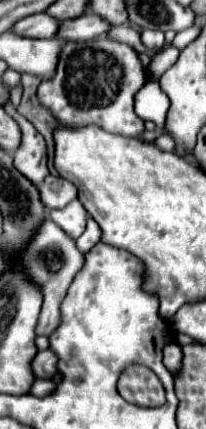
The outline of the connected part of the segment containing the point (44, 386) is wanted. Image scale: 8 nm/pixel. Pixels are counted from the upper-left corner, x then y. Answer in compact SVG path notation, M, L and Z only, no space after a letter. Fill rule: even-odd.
M36 380L36 382L32 384L32 388L28 390L28 394L32 394L32 396L46 396L48 392L52 392L54 386L56 386L56 384L54 384L52 380Z

